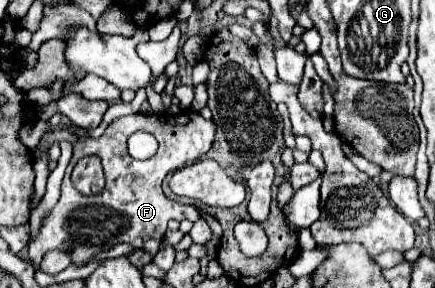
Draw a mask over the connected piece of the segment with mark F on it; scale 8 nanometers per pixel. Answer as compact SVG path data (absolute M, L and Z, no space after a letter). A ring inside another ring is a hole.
M182 111L180 115L126 115L114 119L102 137L98 139L80 139L74 143L74 155L66 169L62 181L62 195L52 213L44 219L38 239L30 243L30 261L34 267L40 265L40 259L46 251L62 249L72 255L72 263L80 265L86 263L90 257L112 249L118 243L130 243L134 249L144 249L152 255L158 251L160 237L166 233L166 223L170 219L182 221L200 219L200 211L194 205L182 205L164 197L162 181L170 171L184 167L190 161L200 159L208 153L216 133L216 124L206 121L196 111ZM136 131L152 133L158 141L158 151L154 157L146 161L138 161L128 153L128 137ZM86 155L98 155L102 159L102 167L106 173L106 187L100 195L80 195L72 181L70 173L78 159Z

